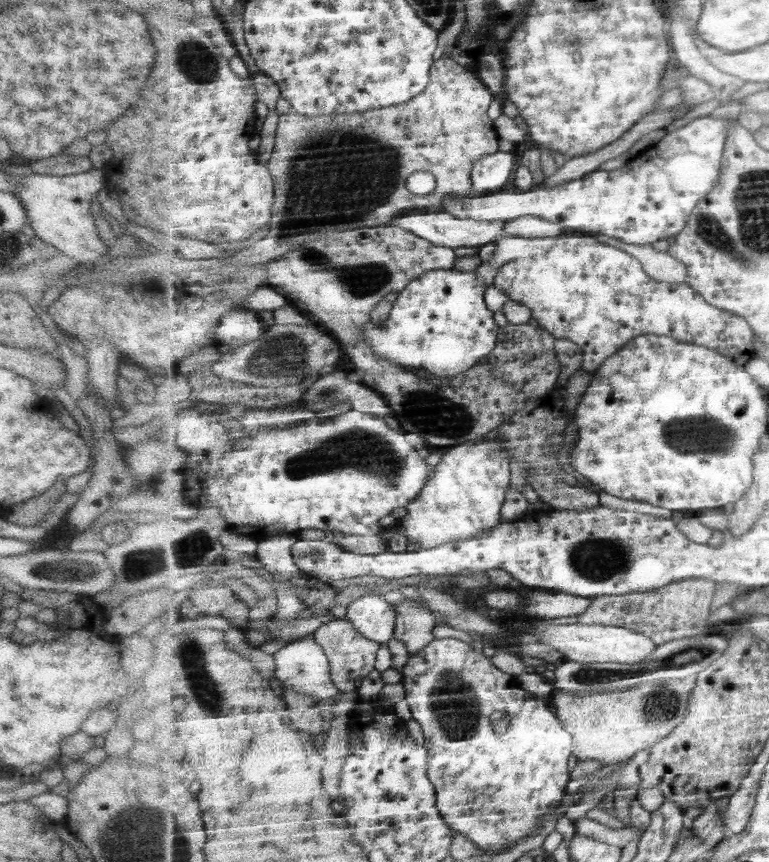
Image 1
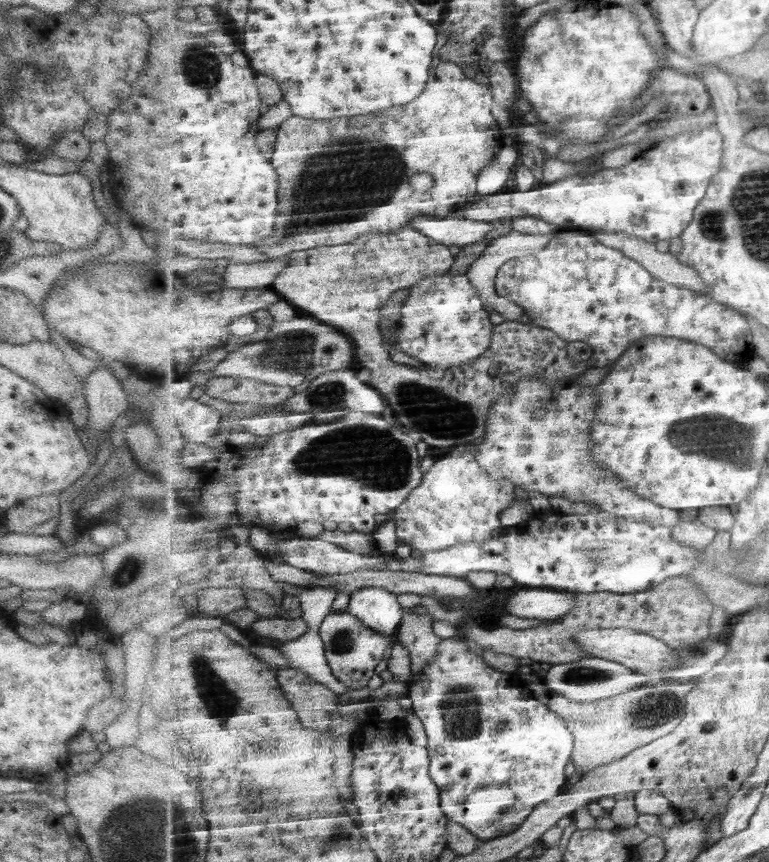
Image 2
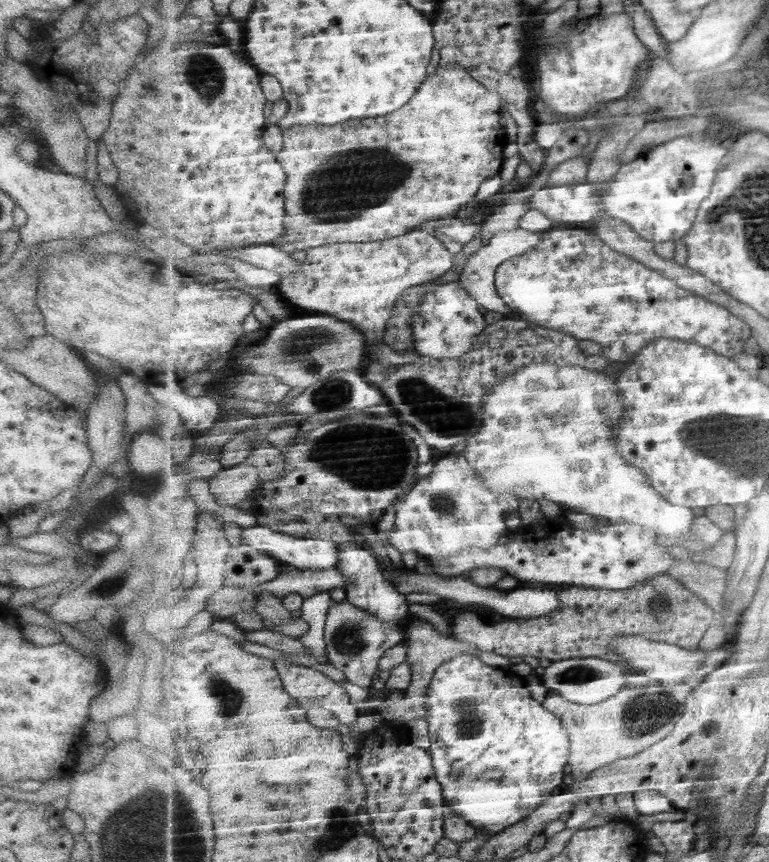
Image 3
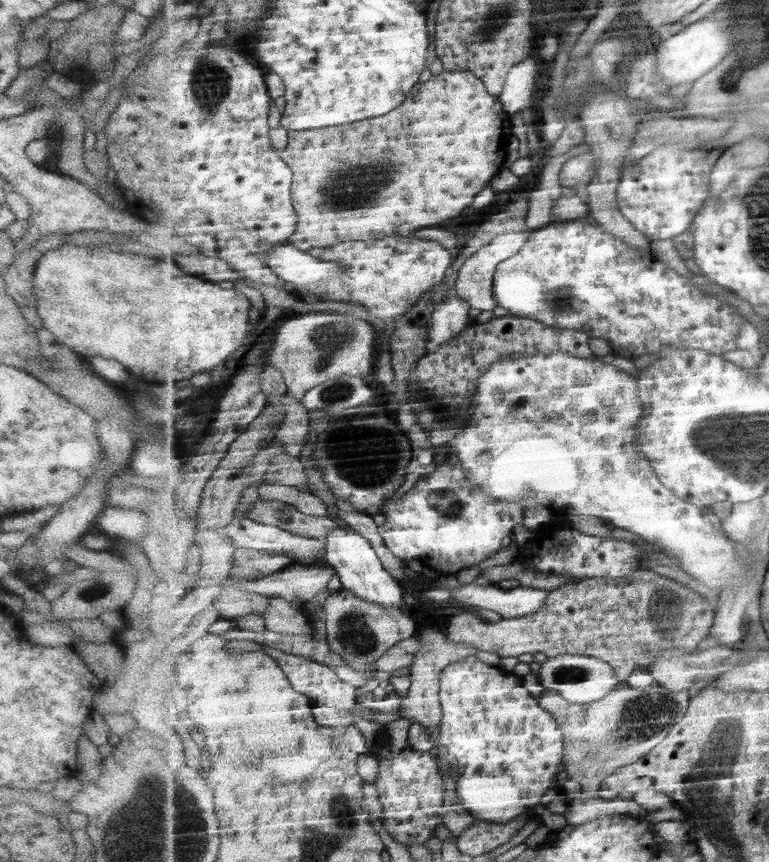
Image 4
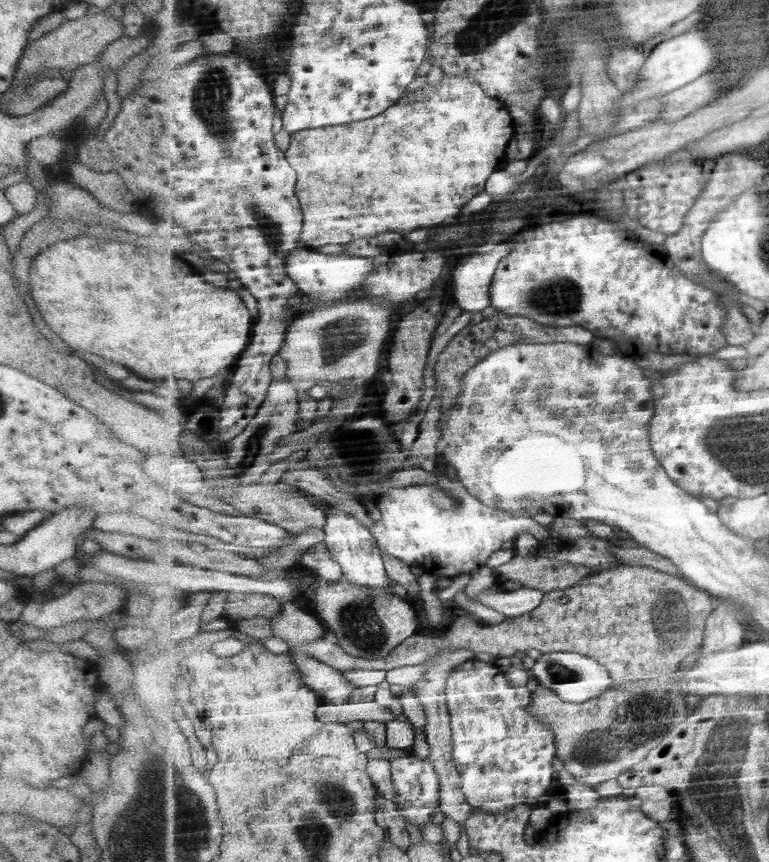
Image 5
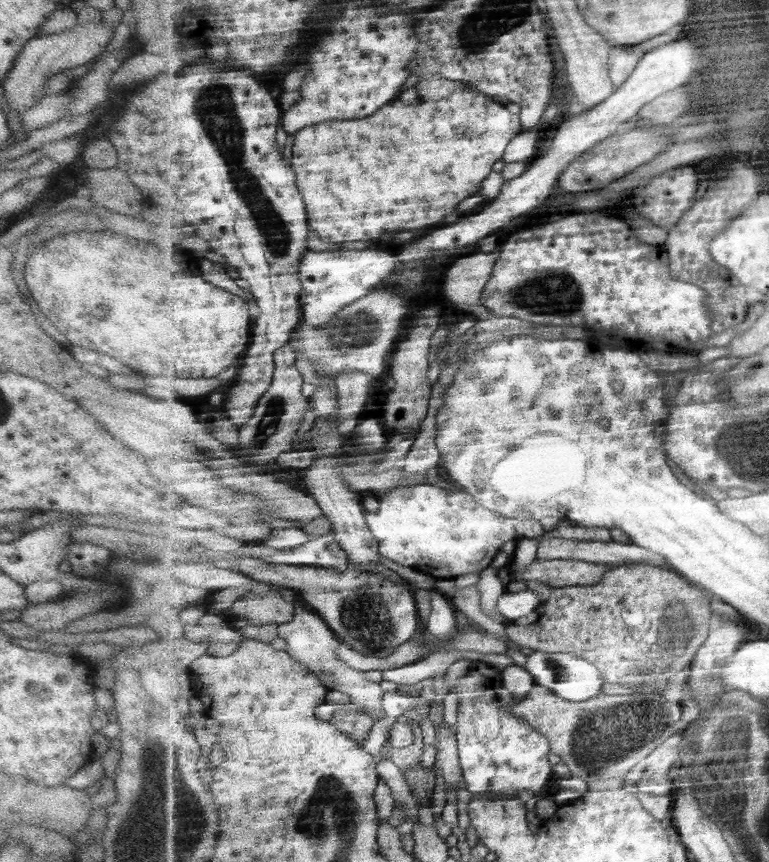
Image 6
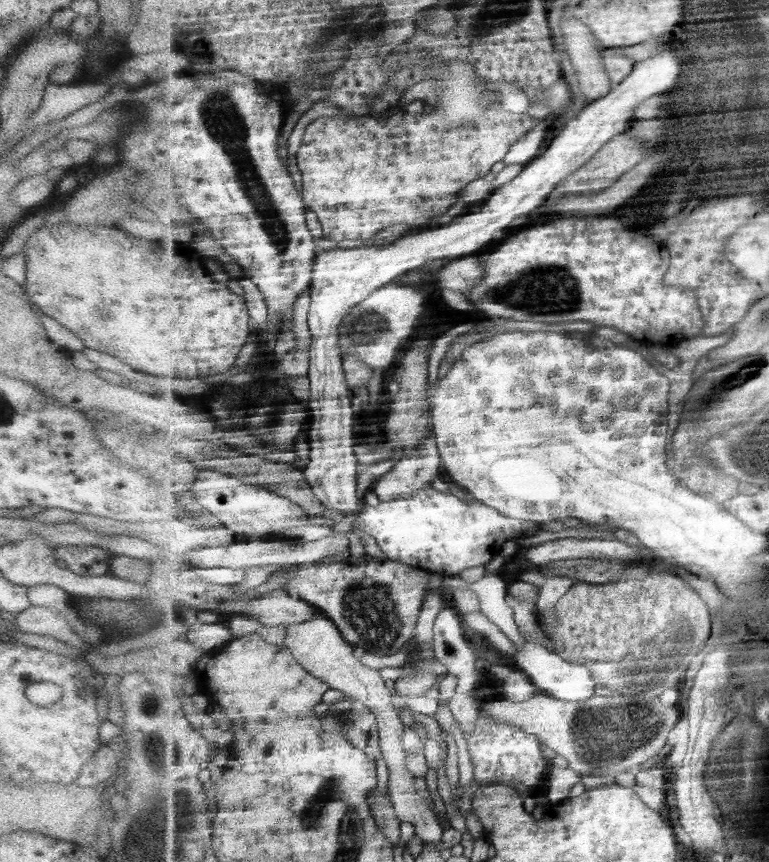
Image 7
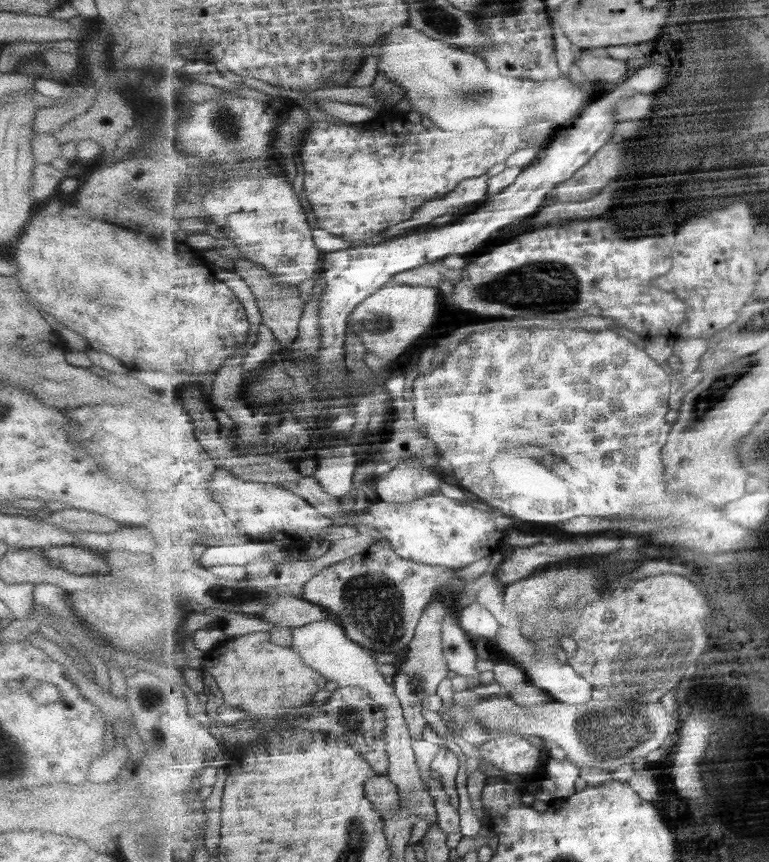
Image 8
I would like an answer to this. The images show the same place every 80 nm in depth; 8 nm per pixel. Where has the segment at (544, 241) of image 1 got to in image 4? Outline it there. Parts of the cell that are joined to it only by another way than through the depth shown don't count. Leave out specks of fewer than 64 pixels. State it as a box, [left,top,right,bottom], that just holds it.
[455,232,527,310]

